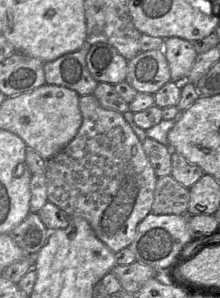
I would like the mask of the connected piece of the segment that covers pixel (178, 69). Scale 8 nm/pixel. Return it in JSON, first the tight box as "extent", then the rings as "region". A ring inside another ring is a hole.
{"extent":[163,37,198,81],"region":[[[170,37],[164,40],[163,51],[168,61],[171,81],[186,81],[198,55],[193,43],[179,37]]]}

